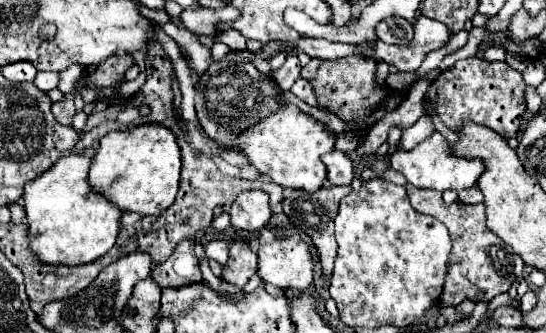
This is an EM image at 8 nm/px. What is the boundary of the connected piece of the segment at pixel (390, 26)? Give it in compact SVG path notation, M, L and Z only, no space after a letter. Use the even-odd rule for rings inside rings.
M388 16L376 24L376 36L384 44L406 46L412 40L412 24L400 16Z

